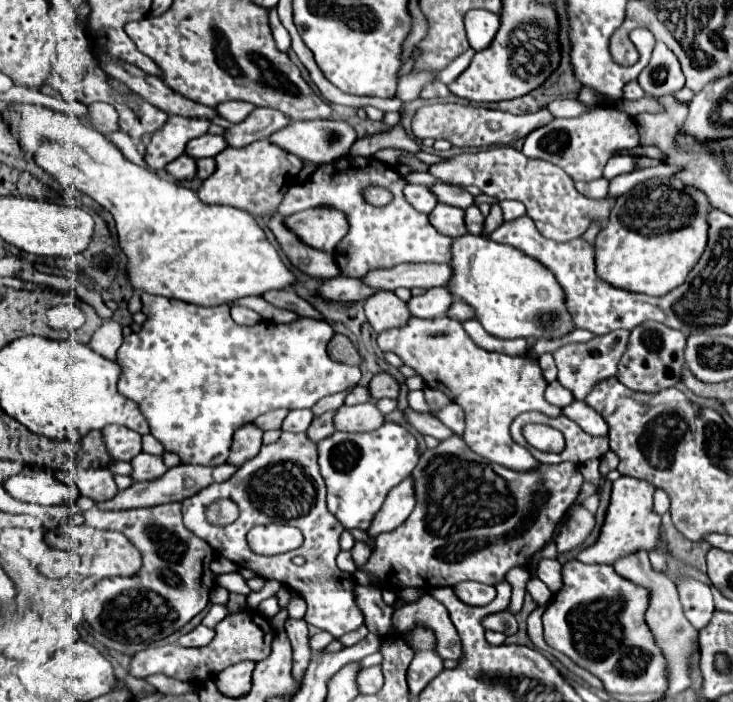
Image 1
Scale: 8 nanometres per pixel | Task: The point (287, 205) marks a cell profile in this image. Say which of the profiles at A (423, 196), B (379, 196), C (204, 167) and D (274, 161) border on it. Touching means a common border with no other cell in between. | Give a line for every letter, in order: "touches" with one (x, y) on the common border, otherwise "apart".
A: touches (410, 202)
B: touches (378, 185)
C: apart
D: touches (285, 193)

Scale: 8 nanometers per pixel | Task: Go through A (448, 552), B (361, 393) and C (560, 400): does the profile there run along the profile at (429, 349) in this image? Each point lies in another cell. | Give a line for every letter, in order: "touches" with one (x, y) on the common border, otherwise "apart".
A: touches (494, 461)
B: apart
C: touches (549, 401)

